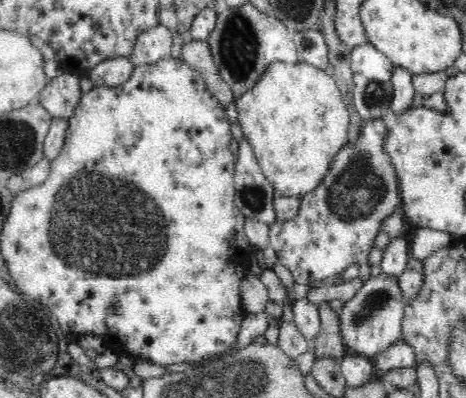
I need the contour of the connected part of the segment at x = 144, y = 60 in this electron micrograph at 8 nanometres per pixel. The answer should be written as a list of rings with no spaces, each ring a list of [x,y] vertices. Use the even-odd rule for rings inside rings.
[[[158,23],[138,36],[129,59],[135,66],[147,65],[170,57],[170,52],[172,52],[172,34],[166,26]]]

